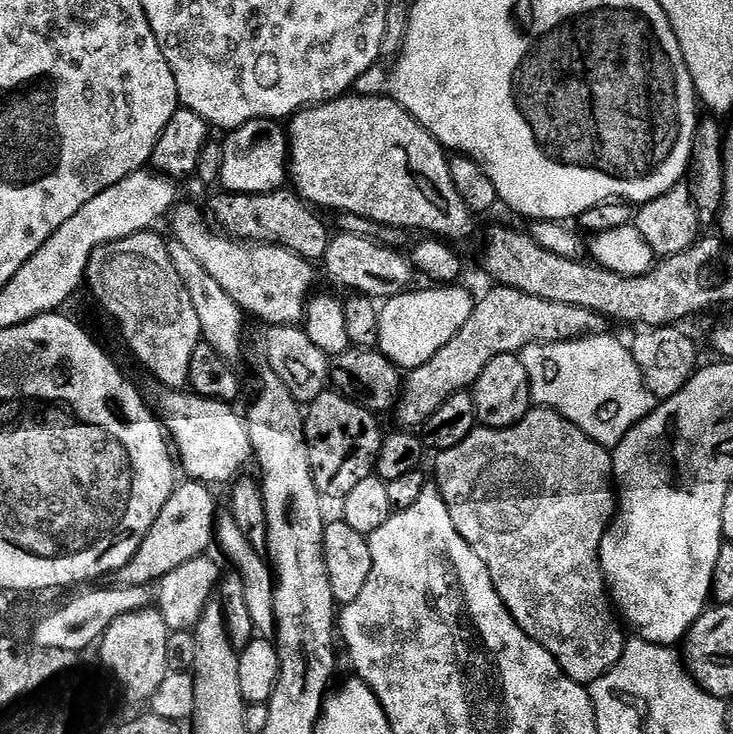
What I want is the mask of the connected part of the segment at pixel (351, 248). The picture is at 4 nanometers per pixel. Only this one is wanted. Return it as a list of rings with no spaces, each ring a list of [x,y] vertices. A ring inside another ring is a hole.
[[[336,234],[328,243],[328,249],[322,261],[322,267],[336,284],[352,288],[353,293],[373,298],[389,298],[403,293],[414,277],[414,269],[407,259],[396,253],[397,249],[385,246],[375,239],[351,234]]]

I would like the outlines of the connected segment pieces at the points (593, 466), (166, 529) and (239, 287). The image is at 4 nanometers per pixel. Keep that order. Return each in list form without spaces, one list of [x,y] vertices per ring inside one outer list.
[[[536,406],[509,428],[477,426],[465,440],[458,442],[458,446],[439,453],[435,459],[436,480],[434,484],[439,488],[446,502],[446,510],[450,510],[450,522],[454,522],[454,530],[462,534],[464,541],[472,547],[474,554],[478,554],[478,558],[486,566],[494,582],[494,590],[498,590],[502,602],[508,607],[510,614],[518,622],[518,626],[531,640],[538,642],[538,646],[545,648],[556,659],[560,669],[571,680],[577,680],[579,684],[589,686],[598,678],[602,678],[602,674],[606,674],[618,662],[618,658],[622,658],[626,641],[625,629],[614,611],[614,605],[604,583],[604,572],[600,569],[602,538],[618,507],[618,496],[614,491],[612,474],[612,452],[605,445],[594,442],[582,429],[574,426],[564,416],[559,416],[550,408]]]
[[[184,482],[173,487],[166,506],[154,518],[154,526],[146,534],[142,546],[122,566],[118,580],[125,588],[144,588],[148,584],[155,585],[170,570],[178,570],[186,562],[196,560],[205,555],[214,544],[214,521],[217,519],[216,500],[212,497],[213,489],[199,482]]]
[[[177,203],[170,213],[172,232],[176,235],[175,243],[181,244],[190,252],[190,256],[222,286],[222,290],[244,314],[257,316],[258,319],[265,320],[265,325],[268,326],[299,325],[305,319],[306,301],[313,291],[313,265],[275,244],[241,242],[219,231],[211,232],[203,224],[205,213],[201,212],[192,204]]]

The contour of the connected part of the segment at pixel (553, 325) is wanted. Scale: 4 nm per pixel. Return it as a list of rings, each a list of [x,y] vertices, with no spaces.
[[[496,286],[493,289],[493,292],[488,292],[475,301],[470,318],[446,346],[438,350],[425,365],[411,369],[407,373],[398,401],[398,413],[400,412],[400,420],[404,423],[401,425],[405,429],[419,429],[430,418],[430,414],[434,414],[434,410],[438,410],[438,406],[442,406],[446,398],[450,398],[450,394],[471,389],[484,367],[502,354],[520,354],[531,344],[561,344],[567,340],[578,340],[589,334],[600,334],[605,331],[605,317],[599,316],[597,312],[578,306],[566,306],[562,302],[546,302],[546,298],[527,296],[522,290],[513,288]]]

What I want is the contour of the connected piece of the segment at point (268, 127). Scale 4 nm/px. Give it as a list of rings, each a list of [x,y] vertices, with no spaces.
[[[251,120],[227,133],[219,183],[229,192],[275,192],[283,189],[290,172],[290,149],[285,129],[275,120]]]

